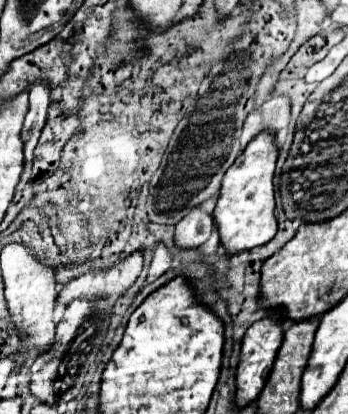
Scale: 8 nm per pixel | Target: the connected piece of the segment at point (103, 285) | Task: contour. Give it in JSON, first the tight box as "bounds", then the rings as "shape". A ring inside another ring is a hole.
{"bounds":[58,253,142,305],"shape":[[[132,253],[118,265],[106,271],[88,271],[86,275],[70,281],[58,295],[60,305],[68,305],[74,299],[118,299],[138,279],[142,271],[142,253]]]}

